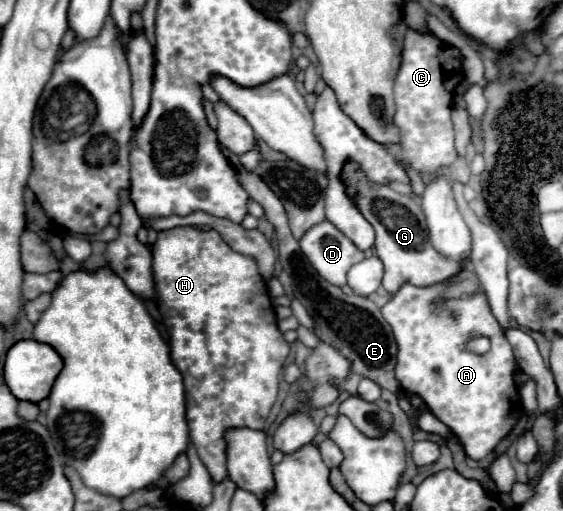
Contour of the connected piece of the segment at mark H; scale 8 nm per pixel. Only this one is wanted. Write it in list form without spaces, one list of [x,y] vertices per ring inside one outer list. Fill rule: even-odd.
[[[180,226],[160,232],[152,248],[152,274],[156,304],[172,340],[170,356],[174,366],[184,376],[190,440],[210,476],[220,482],[220,478],[226,478],[224,432],[230,428],[264,428],[270,408],[278,396],[278,376],[284,368],[290,346],[276,326],[276,314],[266,282],[258,274],[256,260],[234,252],[216,230]]]

